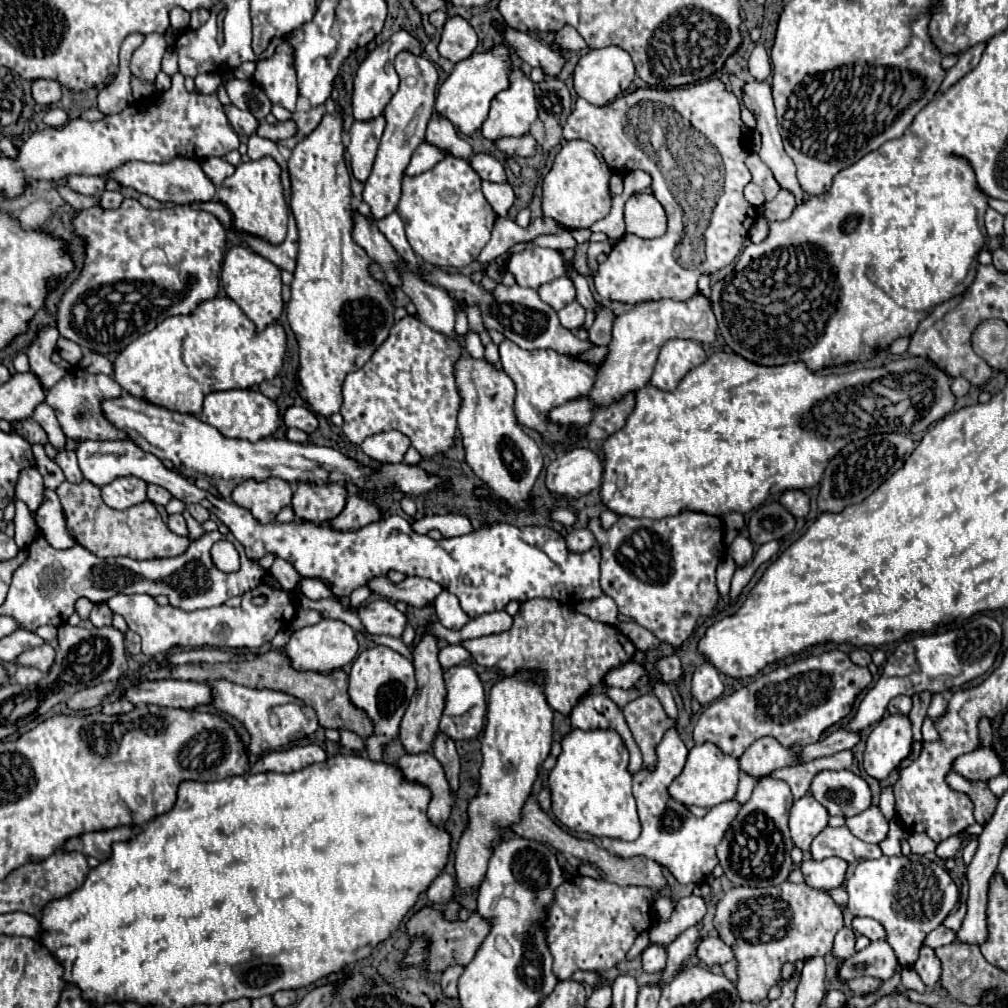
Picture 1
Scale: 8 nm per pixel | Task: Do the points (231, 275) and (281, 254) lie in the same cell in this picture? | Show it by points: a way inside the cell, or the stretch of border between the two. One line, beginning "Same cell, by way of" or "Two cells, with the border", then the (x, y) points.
Two cells, with the border (241, 243), (244, 243), (255, 253), (262, 255), (265, 259), (269, 259), (271, 263), (274, 263), (282, 270)

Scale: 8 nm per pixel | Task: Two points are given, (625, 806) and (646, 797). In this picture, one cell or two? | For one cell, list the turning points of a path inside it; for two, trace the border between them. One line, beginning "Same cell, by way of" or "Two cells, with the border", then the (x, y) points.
Two cells, with the border (602, 838), (614, 837), (625, 841), (634, 841), (641, 834), (641, 824), (637, 813), (637, 804), (632, 794), (632, 776)

